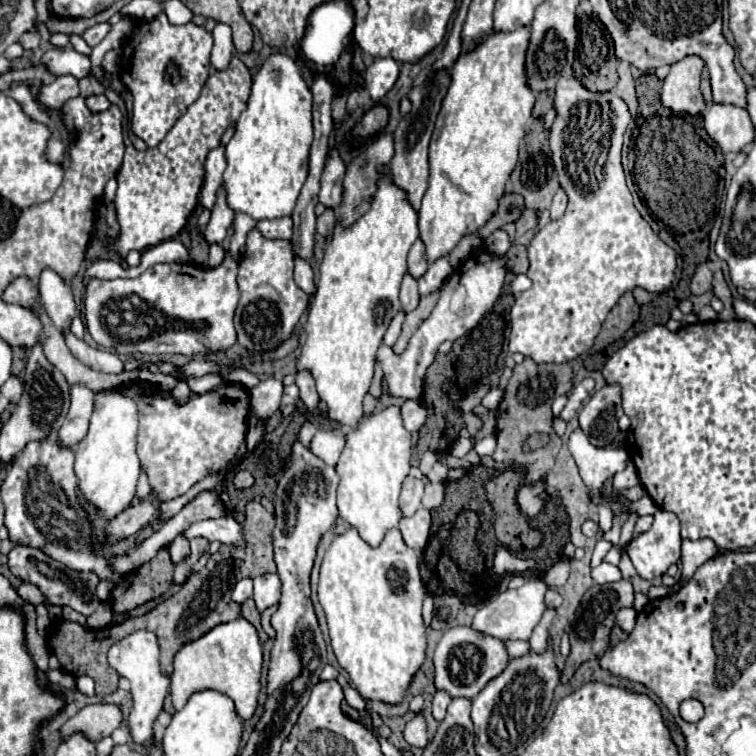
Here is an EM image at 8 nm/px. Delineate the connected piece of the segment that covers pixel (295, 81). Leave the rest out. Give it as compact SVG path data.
M271 54L259 68L247 108L237 120L233 138L227 144L227 170L223 174L223 186L227 190L227 206L233 212L243 212L253 220L273 220L291 216L299 192L309 174L309 146L313 140L311 126L311 90L307 88L299 66L285 54Z

